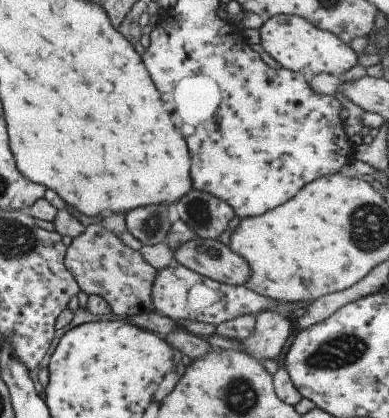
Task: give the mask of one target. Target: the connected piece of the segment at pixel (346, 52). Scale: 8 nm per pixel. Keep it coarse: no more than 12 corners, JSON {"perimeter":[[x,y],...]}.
{"perimeter":[[299,16],[258,30],[280,67],[340,78],[358,50]]}

